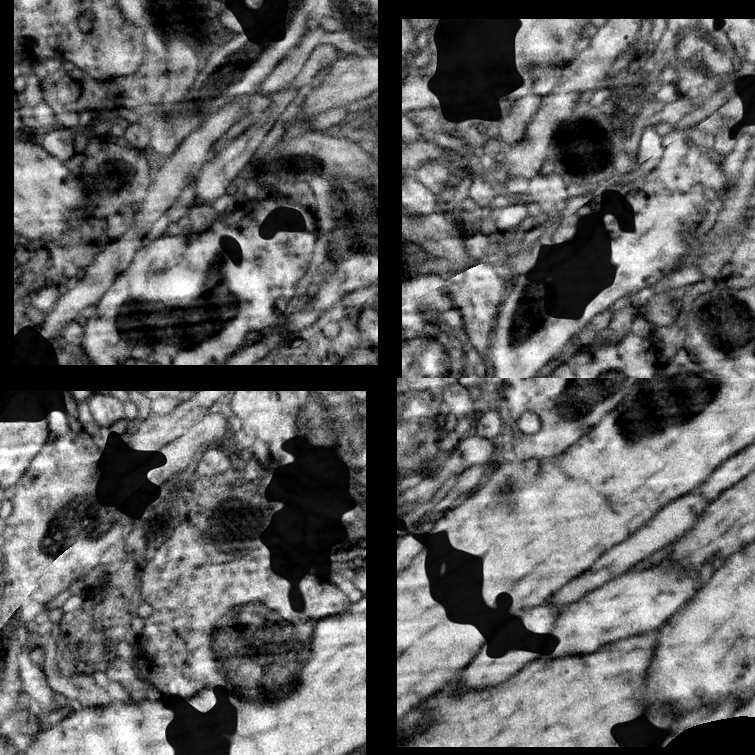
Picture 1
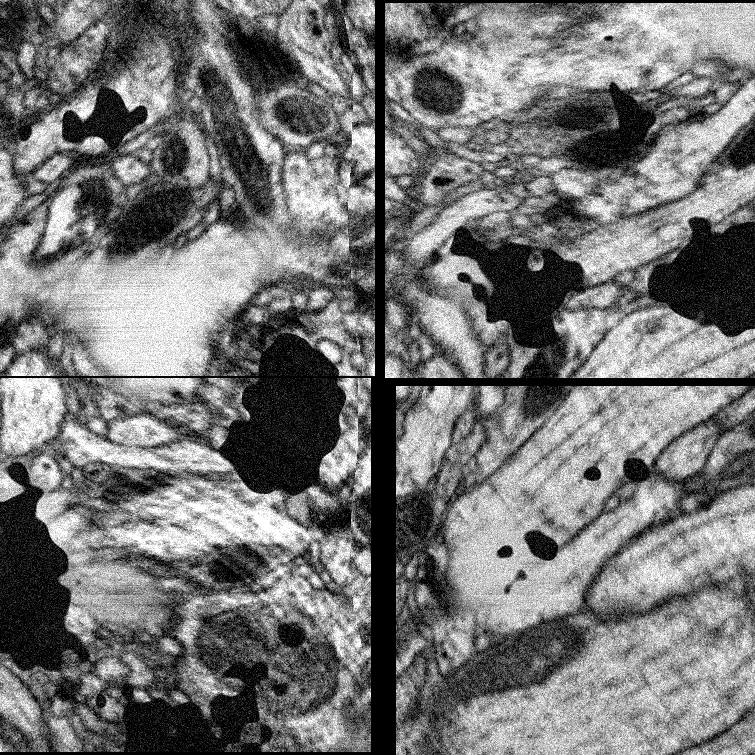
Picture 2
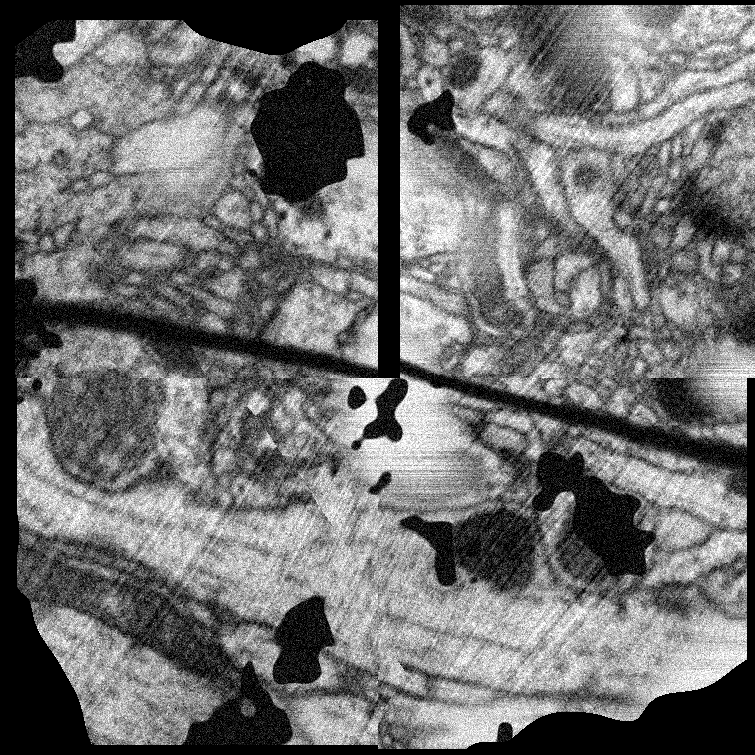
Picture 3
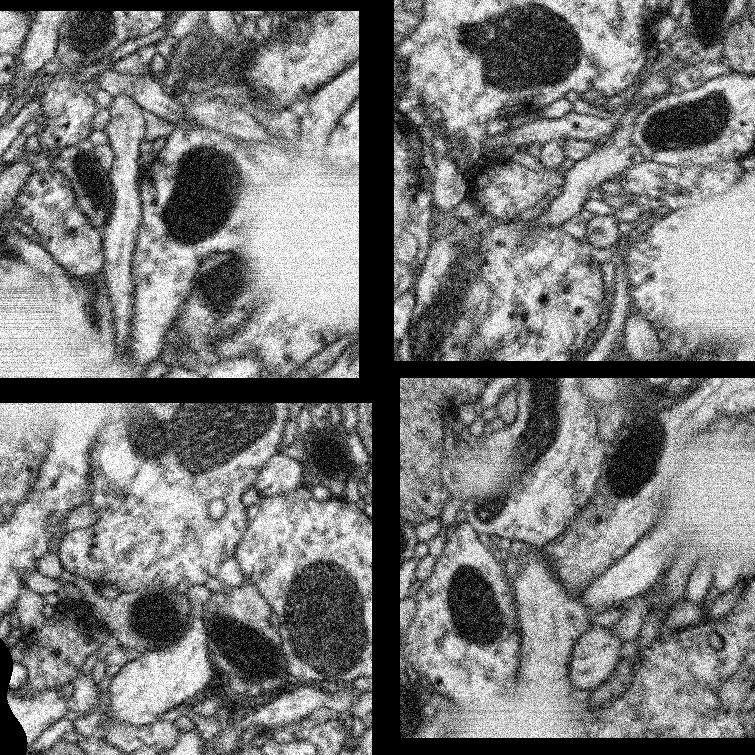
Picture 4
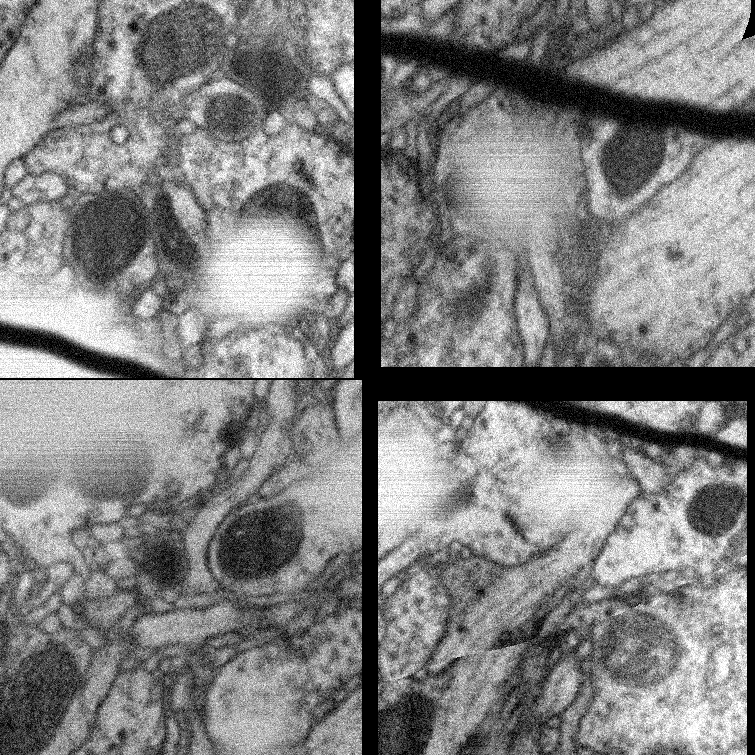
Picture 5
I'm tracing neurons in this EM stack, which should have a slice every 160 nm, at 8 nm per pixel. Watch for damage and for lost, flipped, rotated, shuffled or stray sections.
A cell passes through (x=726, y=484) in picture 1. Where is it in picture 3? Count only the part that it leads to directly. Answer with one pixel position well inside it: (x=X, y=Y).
(x=438, y=690)

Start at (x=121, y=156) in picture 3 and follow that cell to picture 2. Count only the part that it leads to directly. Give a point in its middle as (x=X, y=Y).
(x=31, y=395)

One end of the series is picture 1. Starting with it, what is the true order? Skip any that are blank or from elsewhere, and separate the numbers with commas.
1, 3, 2, 5, 4

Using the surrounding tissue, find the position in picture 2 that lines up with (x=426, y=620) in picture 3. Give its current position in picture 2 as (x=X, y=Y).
(x=643, y=421)

